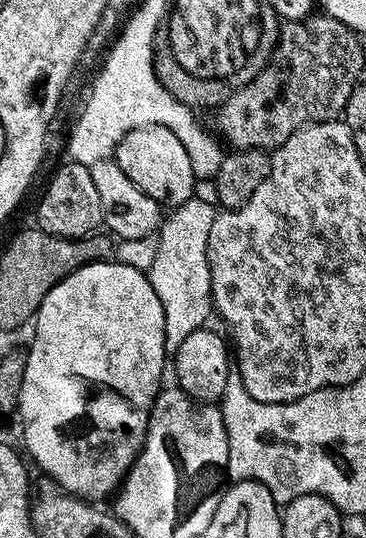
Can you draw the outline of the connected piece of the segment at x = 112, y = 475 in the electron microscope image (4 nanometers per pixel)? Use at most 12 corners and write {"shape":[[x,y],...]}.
{"shape":[[145,271],[49,292],[18,418],[43,473],[115,495],[166,357]]}

